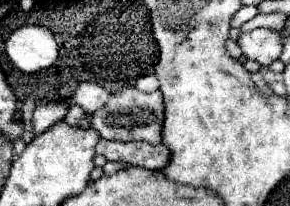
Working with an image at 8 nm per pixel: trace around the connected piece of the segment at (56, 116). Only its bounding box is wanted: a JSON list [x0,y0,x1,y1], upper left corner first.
[33,101,67,137]

